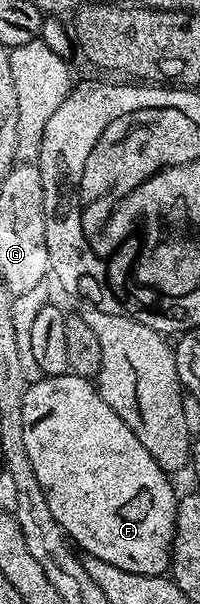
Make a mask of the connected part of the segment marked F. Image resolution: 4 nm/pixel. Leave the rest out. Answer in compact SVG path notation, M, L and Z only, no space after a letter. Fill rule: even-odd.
M70 373L66 375L49 375L40 377L27 387L24 393L24 439L25 449L29 453L29 461L33 465L33 473L36 474L37 481L40 482L41 489L47 494L49 509L52 510L56 520L69 536L70 542L74 544L80 552L101 557L101 561L109 561L109 565L117 565L117 569L129 569L129 573L141 573L142 575L162 575L171 566L171 542L175 536L175 504L177 494L171 488L168 472L162 471L153 461L149 449L137 441L133 429L105 405L105 401L100 397L96 384L90 379L82 379Z

